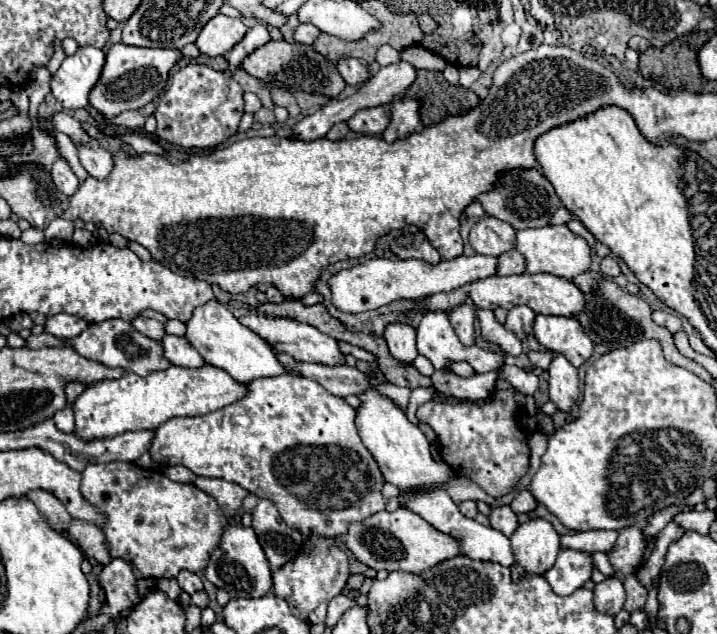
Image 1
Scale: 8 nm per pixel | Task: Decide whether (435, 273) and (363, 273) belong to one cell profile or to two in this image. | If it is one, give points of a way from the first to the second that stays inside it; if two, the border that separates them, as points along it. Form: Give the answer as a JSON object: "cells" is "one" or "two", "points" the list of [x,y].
{"cells":"one","points":[[382,269]]}

